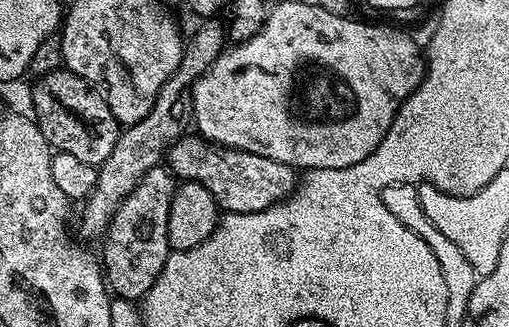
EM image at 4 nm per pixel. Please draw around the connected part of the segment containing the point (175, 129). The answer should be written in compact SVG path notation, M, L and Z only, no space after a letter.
M203 20L198 24L200 26L192 32L191 39L186 39L183 55L173 76L169 76L169 80L165 80L165 84L157 92L153 108L149 108L145 117L120 133L113 152L109 152L109 160L98 166L97 184L91 195L82 203L85 233L102 235L118 206L137 188L142 177L151 168L160 165L167 151L175 145L175 141L188 133L193 122L193 92L197 80L219 59L229 42L222 21Z

